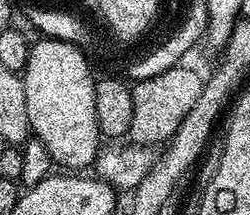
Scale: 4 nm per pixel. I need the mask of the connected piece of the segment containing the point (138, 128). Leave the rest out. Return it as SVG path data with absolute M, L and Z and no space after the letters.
M178 65L160 72L159 75L135 81L130 87L132 92L132 128L128 138L135 146L147 148L161 147L170 142L180 128L185 116L196 105L201 94L203 81L191 69Z

